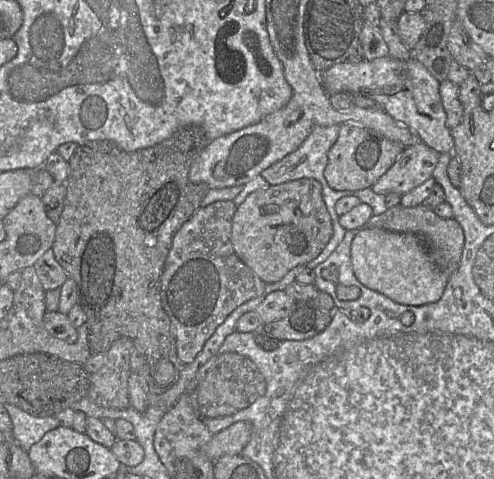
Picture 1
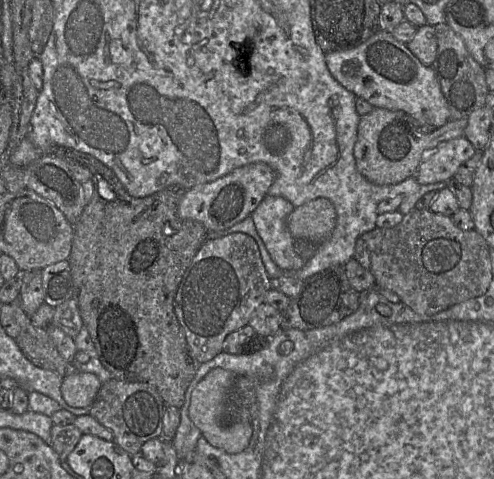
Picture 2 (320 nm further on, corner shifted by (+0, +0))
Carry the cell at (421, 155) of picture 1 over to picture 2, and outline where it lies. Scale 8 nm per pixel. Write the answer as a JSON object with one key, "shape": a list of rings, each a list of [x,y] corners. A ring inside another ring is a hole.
{"shape":[[[464,136],[441,142],[420,163],[414,178],[420,184],[447,182],[476,149]]]}

